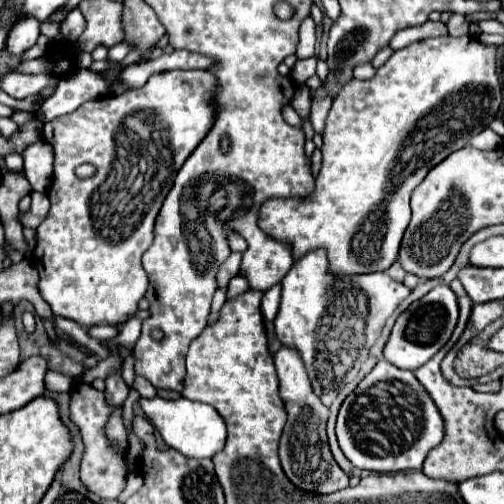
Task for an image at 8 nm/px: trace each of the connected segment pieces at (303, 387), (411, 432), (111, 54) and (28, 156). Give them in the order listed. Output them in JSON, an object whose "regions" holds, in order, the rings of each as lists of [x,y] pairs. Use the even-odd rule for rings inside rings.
{"regions":[[[[282,345],[274,353],[274,363],[280,379],[280,397],[288,411],[288,421],[280,439],[280,463],[286,477],[296,487],[310,493],[332,493],[348,487],[348,475],[338,467],[328,447],[326,439],[328,407],[320,403],[318,395],[314,393],[300,353],[294,347]]],[[[380,359],[376,367],[358,383],[356,391],[352,391],[340,405],[336,419],[336,437],[346,459],[358,469],[380,473],[422,469],[426,453],[442,441],[442,417],[438,415],[438,409],[434,407],[430,395],[426,395],[426,389],[418,383],[412,371],[398,369],[386,359]]],[[[120,43],[109,49],[107,60],[110,62],[122,61],[132,50],[128,43]]],[[[38,141],[24,149],[22,157],[24,157],[24,177],[32,185],[32,191],[44,193],[50,187],[52,147],[46,141]]]]}

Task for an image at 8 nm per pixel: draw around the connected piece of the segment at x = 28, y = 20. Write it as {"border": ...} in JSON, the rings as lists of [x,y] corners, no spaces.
{"border":[[[22,17],[14,23],[14,27],[8,33],[8,49],[12,51],[12,55],[20,55],[22,51],[26,51],[28,47],[32,47],[36,43],[36,39],[40,37],[40,19],[34,17]]]}

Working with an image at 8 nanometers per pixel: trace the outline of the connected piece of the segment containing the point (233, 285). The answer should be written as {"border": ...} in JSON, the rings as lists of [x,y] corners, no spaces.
{"border":[[[240,273],[240,275],[236,275],[232,281],[230,281],[230,285],[228,285],[228,299],[230,297],[234,297],[234,295],[240,295],[242,291],[246,291],[248,289],[248,279]]]}

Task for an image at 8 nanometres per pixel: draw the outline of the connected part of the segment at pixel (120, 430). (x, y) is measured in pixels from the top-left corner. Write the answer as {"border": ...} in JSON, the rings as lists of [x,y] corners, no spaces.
{"border":[[[118,409],[118,411],[110,417],[110,421],[108,421],[108,425],[106,425],[106,435],[108,435],[110,441],[120,443],[124,449],[128,447],[126,429],[124,429],[124,425],[122,425],[122,409]]]}

